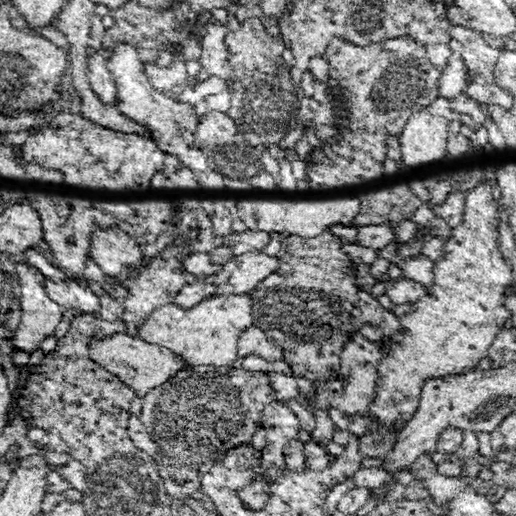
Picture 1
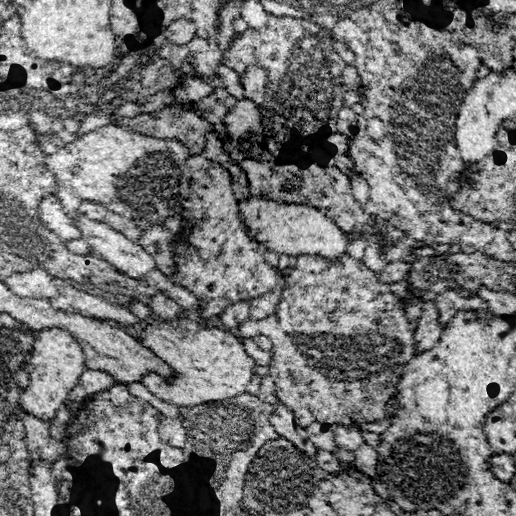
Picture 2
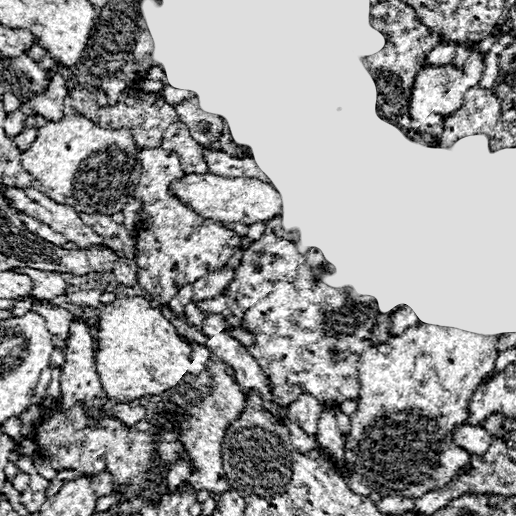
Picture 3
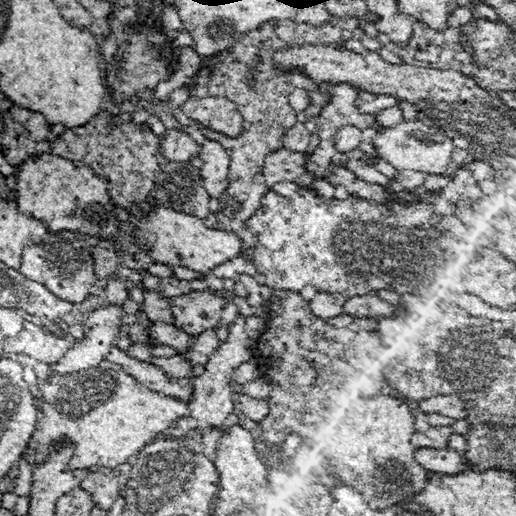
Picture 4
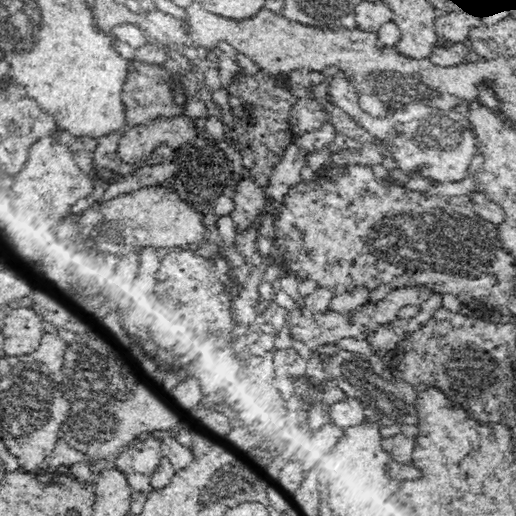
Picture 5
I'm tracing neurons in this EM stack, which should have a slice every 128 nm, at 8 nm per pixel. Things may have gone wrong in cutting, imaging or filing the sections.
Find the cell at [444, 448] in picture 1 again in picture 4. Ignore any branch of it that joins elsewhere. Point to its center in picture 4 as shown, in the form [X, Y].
[450, 463]

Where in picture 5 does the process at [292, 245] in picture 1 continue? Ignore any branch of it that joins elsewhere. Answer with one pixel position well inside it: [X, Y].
[315, 330]

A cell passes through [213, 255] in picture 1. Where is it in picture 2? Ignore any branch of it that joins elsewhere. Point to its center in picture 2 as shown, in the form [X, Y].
[235, 314]

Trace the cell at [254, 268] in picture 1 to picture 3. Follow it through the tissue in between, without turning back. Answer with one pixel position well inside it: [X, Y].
[208, 288]

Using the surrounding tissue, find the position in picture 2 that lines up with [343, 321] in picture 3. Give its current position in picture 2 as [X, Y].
[353, 357]

